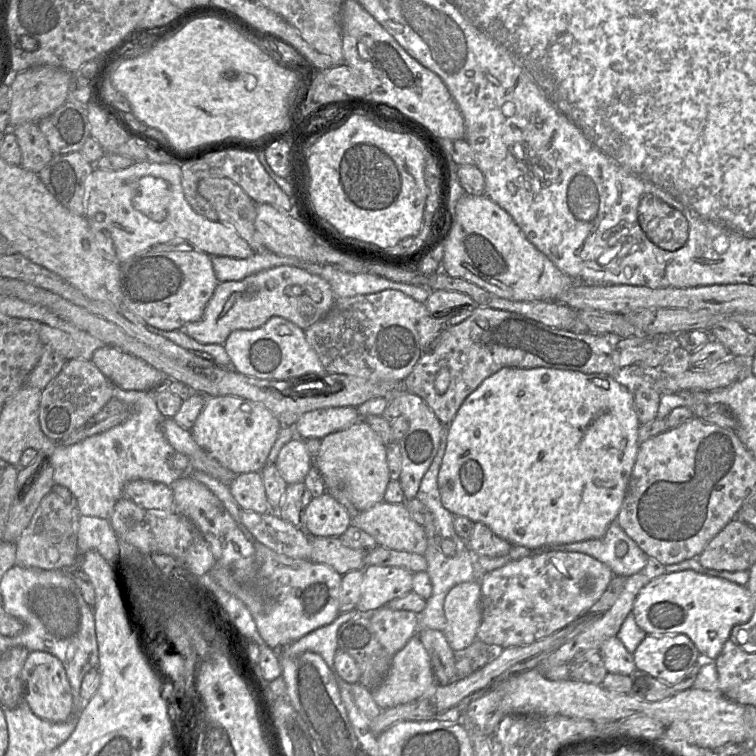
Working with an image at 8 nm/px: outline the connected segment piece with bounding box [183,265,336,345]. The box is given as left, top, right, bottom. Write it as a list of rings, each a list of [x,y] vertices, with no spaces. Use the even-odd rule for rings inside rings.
[[[278,266],[250,275],[239,281],[218,283],[212,297],[208,301],[202,317],[186,324],[184,332],[202,344],[224,344],[228,336],[235,330],[252,330],[262,326],[271,317],[285,318],[306,330],[322,319],[333,307],[336,298],[329,283],[323,278],[293,266]],[[292,285],[300,286],[313,293],[321,294],[321,302],[311,317],[306,317],[301,311],[302,301],[311,302],[310,297],[289,296],[286,288]]]

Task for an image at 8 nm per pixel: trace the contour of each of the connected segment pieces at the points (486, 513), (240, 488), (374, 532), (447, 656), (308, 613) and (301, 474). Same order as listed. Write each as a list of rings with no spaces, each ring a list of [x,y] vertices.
[[[504,367],[472,392],[463,402],[448,426],[447,446],[438,475],[438,486],[443,506],[454,516],[465,516],[474,523],[486,524],[496,535],[530,549],[563,545],[589,539],[602,538],[614,521],[626,496],[629,479],[640,446],[640,422],[634,406],[633,385],[624,376],[583,373],[548,367]]]
[[[260,472],[238,474],[228,486],[234,500],[242,510],[256,513],[272,511]]]
[[[385,500],[352,517],[355,525],[375,538],[378,545],[424,555],[428,547],[425,527],[413,519],[405,503]]]
[[[419,628],[417,635],[429,654],[437,684],[449,685],[458,681],[456,654],[444,632]]]
[[[254,541],[253,546],[259,590],[250,591],[240,586],[223,568],[213,567],[209,573],[223,589],[246,605],[267,646],[282,649],[336,619],[340,614],[341,574],[310,559],[294,559],[276,553],[259,541]]]
[[[295,436],[281,448],[274,464],[284,481],[294,484],[304,481],[313,460],[305,440]]]

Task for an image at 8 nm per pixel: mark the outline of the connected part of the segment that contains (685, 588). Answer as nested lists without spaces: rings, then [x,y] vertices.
[[[694,570],[664,573],[647,583],[639,591],[632,607],[637,625],[647,635],[685,634],[698,649],[704,660],[713,660],[720,654],[724,643],[730,638],[734,626],[746,623],[753,615],[754,599],[746,586],[738,585],[720,577],[713,577]]]

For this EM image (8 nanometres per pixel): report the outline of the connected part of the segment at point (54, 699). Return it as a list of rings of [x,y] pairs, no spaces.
[[[30,651],[20,673],[23,701],[39,718],[53,722],[66,722],[74,716],[73,696],[62,662],[44,651]]]

